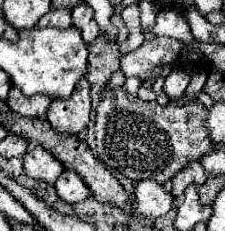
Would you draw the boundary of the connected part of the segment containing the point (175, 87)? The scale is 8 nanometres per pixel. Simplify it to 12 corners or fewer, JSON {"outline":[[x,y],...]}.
{"outline":[[173,69],[165,77],[167,97],[181,97],[189,83],[183,69]]}

